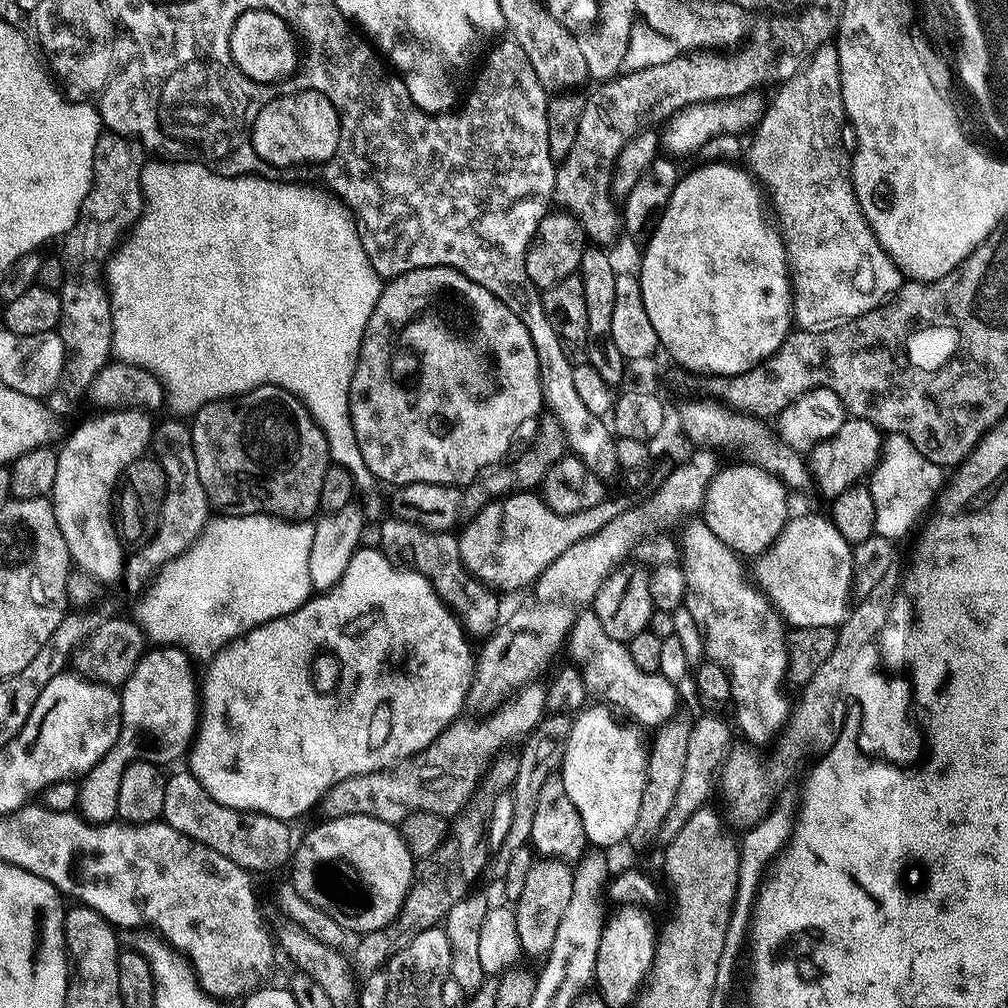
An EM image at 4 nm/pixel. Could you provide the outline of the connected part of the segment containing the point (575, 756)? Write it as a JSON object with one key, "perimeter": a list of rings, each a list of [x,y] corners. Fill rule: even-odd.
{"perimeter":[[[608,706],[585,707],[575,713],[569,740],[566,742],[564,760],[558,771],[558,779],[566,786],[566,792],[574,808],[582,818],[584,833],[589,845],[608,850],[611,844],[623,845],[628,839],[634,822],[638,822],[638,810],[642,807],[642,794],[646,790],[649,749],[640,741],[635,727],[627,728],[623,719],[616,720],[617,713]]]}

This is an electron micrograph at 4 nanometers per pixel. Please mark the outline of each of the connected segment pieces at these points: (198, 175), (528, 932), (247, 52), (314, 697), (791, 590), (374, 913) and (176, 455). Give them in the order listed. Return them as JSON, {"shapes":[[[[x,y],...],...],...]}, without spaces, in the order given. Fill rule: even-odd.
{"shapes":[[[[152,158],[147,161],[140,175],[140,189],[144,195],[144,208],[140,211],[140,217],[136,219],[130,231],[125,235],[122,243],[112,253],[111,258],[106,265],[106,283],[108,285],[108,297],[112,303],[112,356],[117,361],[125,364],[133,364],[142,370],[146,370],[150,374],[154,374],[160,383],[164,385],[166,393],[166,404],[170,409],[173,408],[175,415],[180,418],[191,417],[202,406],[206,406],[215,400],[226,400],[230,396],[240,396],[243,392],[249,392],[255,388],[261,388],[267,384],[278,386],[282,390],[286,390],[290,394],[294,394],[308,408],[309,414],[316,419],[316,424],[323,430],[326,442],[330,445],[330,456],[333,461],[339,462],[350,475],[352,475],[352,483],[357,489],[360,488],[364,492],[368,492],[372,487],[378,484],[375,476],[370,474],[370,470],[366,466],[366,462],[362,462],[362,450],[358,450],[358,438],[354,438],[354,422],[350,422],[350,378],[354,378],[354,370],[358,362],[358,354],[362,346],[362,338],[366,326],[370,322],[370,314],[374,310],[374,306],[380,297],[382,287],[382,277],[374,270],[374,266],[370,262],[370,258],[366,254],[366,250],[360,241],[360,229],[357,221],[354,219],[348,206],[339,199],[336,200],[332,196],[327,196],[324,192],[315,192],[312,188],[307,188],[304,182],[269,182],[264,176],[217,176],[210,171],[204,164],[193,164],[186,160],[165,160],[163,158]]],[[[533,859],[530,874],[526,876],[526,887],[514,902],[516,933],[520,939],[521,953],[525,957],[540,956],[539,958],[544,958],[552,949],[558,922],[562,922],[562,914],[566,914],[566,906],[570,906],[573,871],[573,865],[562,860]]],[[[261,8],[242,14],[238,22],[234,22],[234,30],[230,34],[230,54],[238,70],[242,70],[242,74],[246,74],[259,84],[278,84],[297,71],[302,60],[302,52],[301,49],[296,49],[296,44],[298,45],[298,36],[292,25],[284,17]]],[[[361,546],[350,558],[350,566],[346,566],[346,574],[328,592],[321,592],[309,598],[300,608],[282,617],[258,625],[250,629],[244,636],[230,641],[207,665],[208,673],[202,676],[202,687],[199,689],[200,710],[196,739],[186,756],[186,764],[192,775],[202,782],[206,794],[214,798],[214,802],[222,802],[222,806],[230,806],[234,810],[261,812],[270,818],[295,822],[299,816],[319,805],[320,799],[328,790],[338,786],[348,778],[358,774],[370,774],[383,768],[393,768],[399,760],[410,758],[438,734],[456,723],[465,711],[468,702],[468,691],[472,685],[472,676],[476,672],[477,653],[473,650],[473,641],[464,627],[460,625],[452,609],[442,602],[442,598],[430,586],[430,582],[422,574],[410,568],[401,568],[384,557],[379,547]]],[[[808,514],[793,515],[782,534],[761,556],[755,557],[754,583],[767,596],[773,608],[784,617],[792,628],[826,626],[838,628],[851,616],[853,586],[853,545],[842,537],[831,519]]],[[[369,816],[321,819],[319,823],[295,845],[291,888],[349,933],[373,932],[392,923],[414,875],[414,858],[399,827]]],[[[171,418],[155,425],[152,433],[151,447],[155,459],[166,474],[166,494],[160,515],[160,525],[151,540],[139,549],[140,556],[131,557],[130,564],[136,567],[136,576],[147,581],[164,564],[168,564],[176,556],[181,555],[199,538],[210,521],[210,505],[208,495],[202,486],[202,478],[198,478],[198,462],[192,449],[192,429],[183,419]],[[156,448],[156,452],[155,452]],[[148,576],[148,577],[147,577]]]]}

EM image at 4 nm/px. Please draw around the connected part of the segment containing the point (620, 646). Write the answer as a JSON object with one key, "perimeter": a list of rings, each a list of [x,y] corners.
{"perimeter":[[[584,610],[577,615],[573,622],[570,639],[566,644],[566,652],[567,650],[572,655],[571,663],[580,669],[589,693],[600,699],[597,701],[603,702],[621,713],[624,711],[625,717],[633,716],[637,720],[637,722],[635,721],[637,725],[645,724],[646,727],[656,730],[677,715],[677,685],[671,684],[659,672],[638,670],[637,664],[630,659],[627,643],[610,638],[610,634],[606,634],[602,622],[598,622],[595,612]]]}

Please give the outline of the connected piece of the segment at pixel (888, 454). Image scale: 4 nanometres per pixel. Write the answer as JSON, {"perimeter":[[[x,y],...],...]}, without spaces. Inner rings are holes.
{"perimeter":[[[897,432],[887,433],[880,451],[880,461],[872,469],[870,479],[866,484],[874,498],[876,535],[890,538],[893,542],[900,542],[900,539],[916,523],[919,525],[925,519],[926,513],[933,507],[938,493],[945,487],[945,484],[945,469],[927,460],[922,450],[918,450],[918,446],[914,446],[914,442],[910,442],[908,436]]]}

